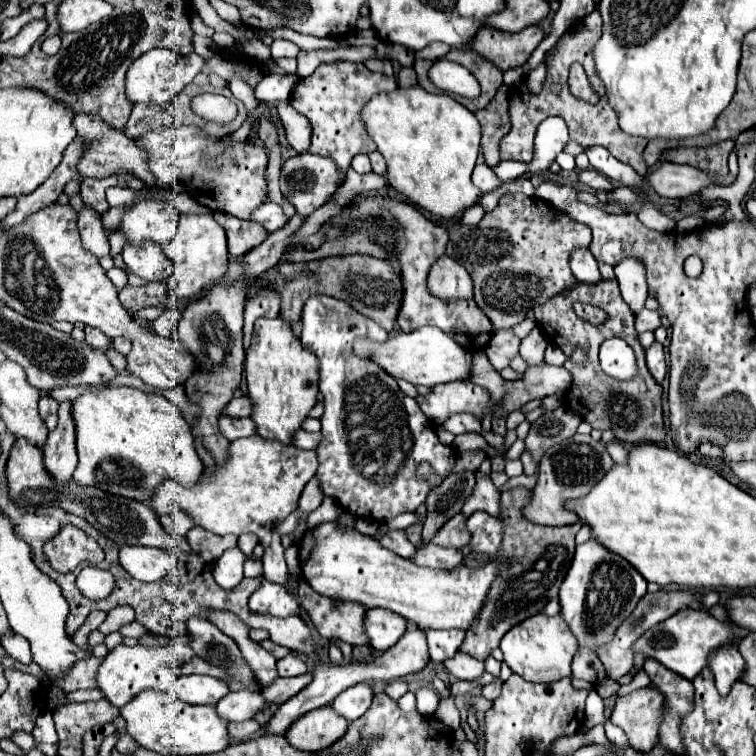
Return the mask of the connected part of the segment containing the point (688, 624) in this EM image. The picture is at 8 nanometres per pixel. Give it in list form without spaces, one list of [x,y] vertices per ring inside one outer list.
[[[681,610],[667,618],[665,622],[659,622],[657,626],[649,628],[635,644],[633,644],[633,654],[641,652],[645,658],[657,660],[661,666],[669,668],[671,672],[691,680],[697,672],[701,672],[707,666],[707,656],[711,650],[723,646],[723,644],[733,642],[733,634],[727,628],[727,624],[719,622],[711,614],[703,610]]]

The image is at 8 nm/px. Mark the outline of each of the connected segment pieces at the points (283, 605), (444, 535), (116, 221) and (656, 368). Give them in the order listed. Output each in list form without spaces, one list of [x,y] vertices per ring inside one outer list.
[[[263,580],[261,588],[251,594],[249,608],[255,614],[289,618],[289,616],[297,616],[297,598],[287,588]]]
[[[457,514],[453,516],[451,520],[447,520],[439,530],[437,534],[431,538],[431,544],[437,544],[437,546],[451,546],[451,548],[463,548],[467,544],[467,532],[463,528],[465,524],[465,516],[463,514]]]
[[[129,203],[117,207],[110,207],[110,210],[102,215],[104,230],[116,230],[119,227],[123,212],[129,207]]]
[[[655,342],[651,348],[645,350],[647,354],[647,368],[653,374],[653,378],[661,384],[667,372],[667,364],[665,364],[665,356],[663,356],[663,344]]]

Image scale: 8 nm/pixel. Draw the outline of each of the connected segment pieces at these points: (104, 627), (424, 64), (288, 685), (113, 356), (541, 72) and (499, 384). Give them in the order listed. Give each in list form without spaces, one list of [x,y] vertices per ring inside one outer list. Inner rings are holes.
[[[117,606],[117,608],[113,608],[113,610],[107,612],[105,622],[97,630],[107,636],[107,634],[115,632],[117,628],[121,628],[123,624],[129,624],[133,620],[135,620],[135,612],[133,612],[131,606]]]
[[[415,60],[415,72],[417,72],[417,82],[421,84],[421,88],[425,88],[427,92],[441,92],[439,88],[435,88],[429,78],[427,78],[427,70],[431,68],[431,60]]]
[[[303,674],[303,676],[295,676],[295,678],[275,678],[269,686],[265,686],[261,690],[261,694],[267,704],[281,706],[289,698],[299,694],[309,682],[311,682],[311,674]]]
[[[109,346],[109,348],[105,350],[105,354],[107,354],[107,358],[111,360],[111,364],[117,368],[117,372],[125,372],[125,370],[127,370],[127,368],[125,368],[125,356],[119,354],[113,346]]]
[[[541,62],[541,64],[539,64],[537,68],[533,68],[533,70],[529,72],[529,76],[527,76],[527,86],[529,86],[529,90],[531,90],[533,94],[539,92],[543,80],[545,80],[545,64]]]
[[[483,350],[475,352],[475,366],[471,372],[471,382],[487,388],[495,402],[505,396],[505,380],[495,372],[495,368],[491,368]]]

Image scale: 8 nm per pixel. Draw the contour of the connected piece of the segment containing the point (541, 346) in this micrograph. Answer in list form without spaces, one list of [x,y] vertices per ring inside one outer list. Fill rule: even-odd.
[[[531,332],[527,338],[521,340],[521,348],[519,354],[531,364],[531,366],[539,366],[543,364],[543,352],[547,348],[547,338],[543,332]],[[533,334],[533,336],[531,336]]]

